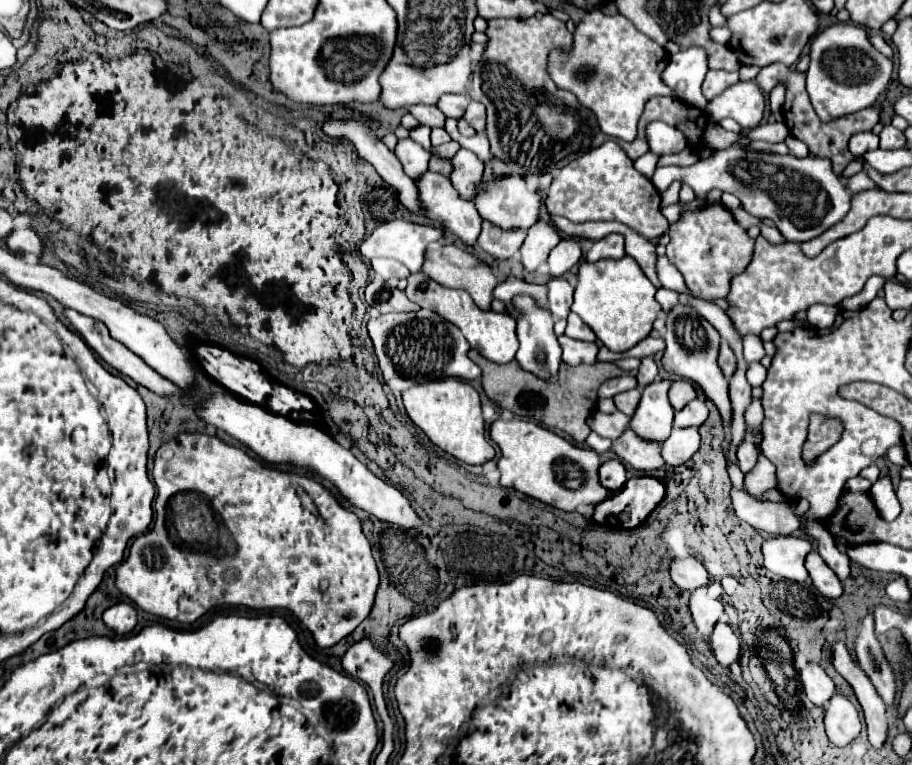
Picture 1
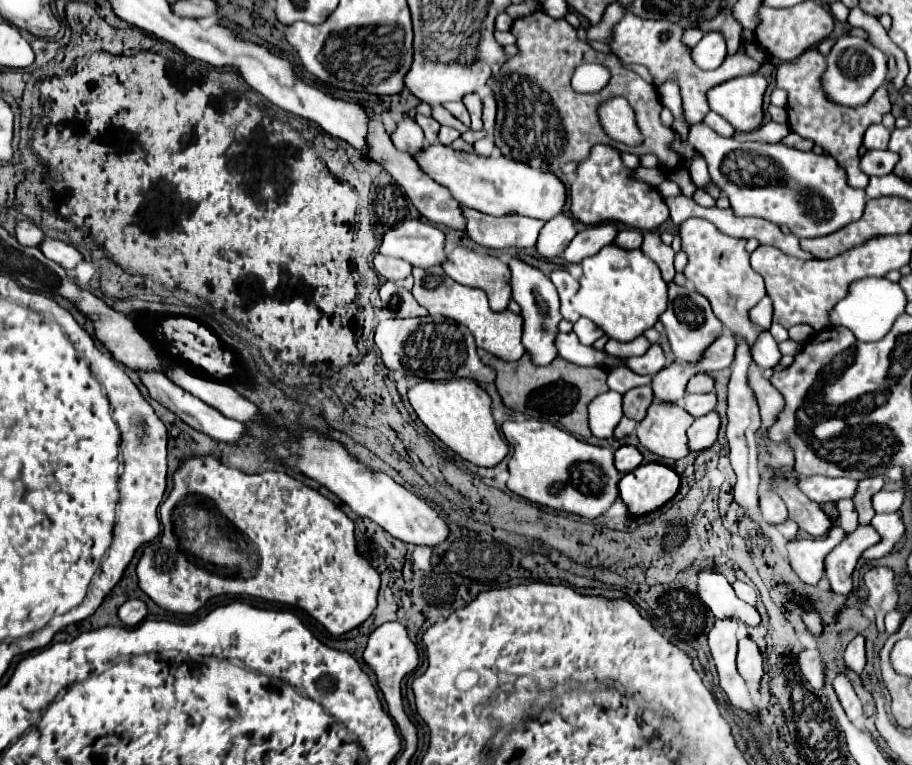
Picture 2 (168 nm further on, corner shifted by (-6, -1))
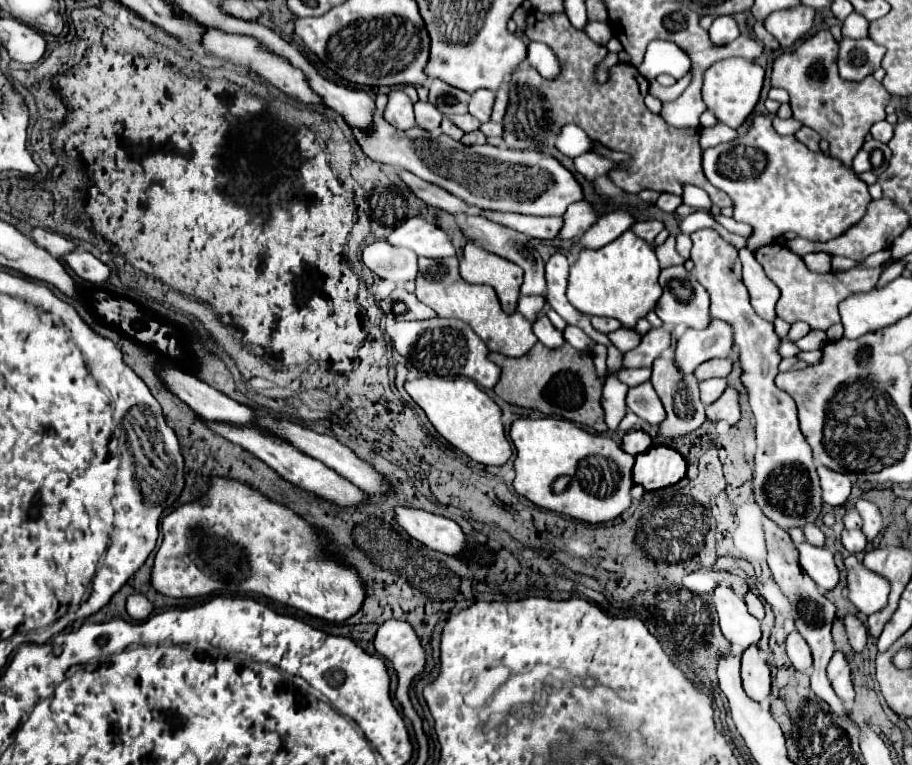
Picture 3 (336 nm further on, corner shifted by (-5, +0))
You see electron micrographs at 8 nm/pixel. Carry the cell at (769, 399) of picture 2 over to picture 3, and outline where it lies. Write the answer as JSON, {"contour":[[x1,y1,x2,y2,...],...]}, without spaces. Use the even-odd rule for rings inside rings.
{"contour":[[697,230,691,234,693,248,691,248,691,260,695,262,695,276,699,284,709,292,711,296,711,316,725,320,733,326,733,340,741,350,741,366,743,366,743,384,749,392,749,404,755,416,755,430,757,430,757,452,755,452,755,502,763,510,763,514,773,520,779,528,803,528,807,524,815,524,815,520,821,516,823,510,823,498,821,498,821,484,819,474,813,464,811,446,803,438,797,422,797,406,795,400,781,388,775,386,775,376,779,374,779,362,783,360,779,354,781,338,777,336,773,322,767,322,755,314,755,310,749,304,747,288,741,280,741,262,737,248,725,242,715,230]]}

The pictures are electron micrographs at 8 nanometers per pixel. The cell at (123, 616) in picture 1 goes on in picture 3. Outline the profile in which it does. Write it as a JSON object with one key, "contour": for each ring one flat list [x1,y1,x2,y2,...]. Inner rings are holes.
{"contour":[[131,594,127,598,127,614,133,620,147,620,151,610,153,610,153,606,151,606,151,602,143,594]]}

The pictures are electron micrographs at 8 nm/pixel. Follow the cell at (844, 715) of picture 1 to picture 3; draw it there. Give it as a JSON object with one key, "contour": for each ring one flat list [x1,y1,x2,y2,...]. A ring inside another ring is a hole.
{"contour":[[835,652,833,658,829,660,829,666,827,666,827,678,835,690,835,694,843,700,843,702,853,702,855,698,855,690,853,690,853,684,851,684,851,676,849,676,849,664,843,656,843,652]]}

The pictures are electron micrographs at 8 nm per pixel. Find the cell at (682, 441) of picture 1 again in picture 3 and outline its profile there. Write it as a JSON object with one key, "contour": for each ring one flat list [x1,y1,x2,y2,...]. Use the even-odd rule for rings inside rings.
{"contour":[[729,386,723,396,707,406,707,418,721,422,727,420,729,424,737,424,741,420,741,404,739,404,739,392]]}

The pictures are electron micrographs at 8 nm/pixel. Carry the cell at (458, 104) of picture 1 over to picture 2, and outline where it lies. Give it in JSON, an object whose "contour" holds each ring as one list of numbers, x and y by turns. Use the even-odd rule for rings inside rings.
{"contour":[[466,95,464,99,464,105,466,105,466,109,470,111,470,115,472,115,472,121,474,121,474,129,480,129,482,127,482,121,480,121,480,113,482,113,482,101,476,97,476,95]]}

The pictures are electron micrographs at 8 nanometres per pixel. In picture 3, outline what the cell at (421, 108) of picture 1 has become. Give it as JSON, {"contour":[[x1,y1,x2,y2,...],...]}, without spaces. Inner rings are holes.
{"contour":[[471,114,455,116,455,118,451,118,451,122,455,122,463,132,473,132,473,130,479,130,479,126,481,126,481,122,477,118,471,118]]}

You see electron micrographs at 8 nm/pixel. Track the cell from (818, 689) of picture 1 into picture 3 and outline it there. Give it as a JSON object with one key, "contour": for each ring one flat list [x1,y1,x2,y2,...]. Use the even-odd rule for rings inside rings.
{"contour":[[791,632,787,636,787,656,797,670,809,670,813,664,811,650,799,632]]}

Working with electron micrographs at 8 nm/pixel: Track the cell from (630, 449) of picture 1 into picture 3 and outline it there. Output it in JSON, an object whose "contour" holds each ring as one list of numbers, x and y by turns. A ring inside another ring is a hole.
{"contour":[[661,356,653,362,653,376,651,376,651,384,655,386,665,410,667,410,667,418,665,422,659,424,659,434,663,436,683,436,689,434,691,430,697,430,705,420,705,406,699,398,699,382,695,378,685,378,683,372,679,370,679,366,675,364,673,358]]}

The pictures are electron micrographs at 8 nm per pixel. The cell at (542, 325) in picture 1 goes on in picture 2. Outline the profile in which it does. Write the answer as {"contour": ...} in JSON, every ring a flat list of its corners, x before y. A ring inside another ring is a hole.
{"contour":[[518,259,510,261,510,271,512,271,512,299,520,305,522,319,524,319,522,345,526,353,532,357,534,365,548,365,558,357,558,349,554,341,558,335,558,323,562,321,562,315,558,311,556,287,540,269,534,269]]}

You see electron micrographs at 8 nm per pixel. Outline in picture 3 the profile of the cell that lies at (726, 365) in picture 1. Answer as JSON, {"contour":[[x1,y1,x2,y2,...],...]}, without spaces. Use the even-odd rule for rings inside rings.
{"contour":[[711,318,709,326,703,330,687,328,687,332,677,340,675,360,683,374,691,374,699,364,711,358,727,358,733,346,733,330,727,322]]}

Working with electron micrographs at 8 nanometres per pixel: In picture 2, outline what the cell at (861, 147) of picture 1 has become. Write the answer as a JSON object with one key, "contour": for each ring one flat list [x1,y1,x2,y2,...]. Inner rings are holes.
{"contour":[[872,125,866,129,862,145,866,149,886,149,888,139,890,139,890,131,884,125]]}

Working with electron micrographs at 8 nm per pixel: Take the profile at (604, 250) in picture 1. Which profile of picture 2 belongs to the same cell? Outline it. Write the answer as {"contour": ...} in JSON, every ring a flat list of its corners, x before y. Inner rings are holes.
{"contour":[[624,229,616,235,614,239,614,245,616,247,622,247,622,249,638,249,642,243,642,231,636,231,636,229]]}

